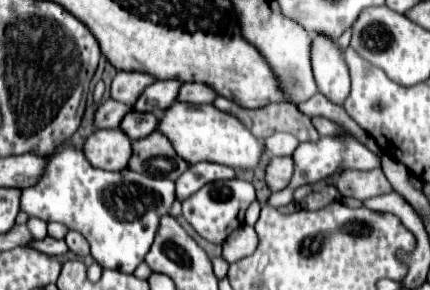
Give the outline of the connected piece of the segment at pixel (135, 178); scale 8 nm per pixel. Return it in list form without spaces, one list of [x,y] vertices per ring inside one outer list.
[[[66,140],[54,156],[48,160],[44,178],[30,188],[22,190],[22,202],[20,208],[36,216],[44,222],[62,222],[70,230],[78,230],[84,234],[84,238],[90,242],[92,248],[92,258],[102,266],[118,272],[132,274],[136,266],[144,260],[144,256],[150,250],[150,244],[154,240],[154,234],[158,230],[158,222],[162,216],[170,214],[170,208],[174,204],[174,182],[168,178],[152,178],[146,174],[132,172],[128,168],[120,172],[106,172],[100,168],[94,168],[88,160],[82,148],[76,148],[70,140]]]

